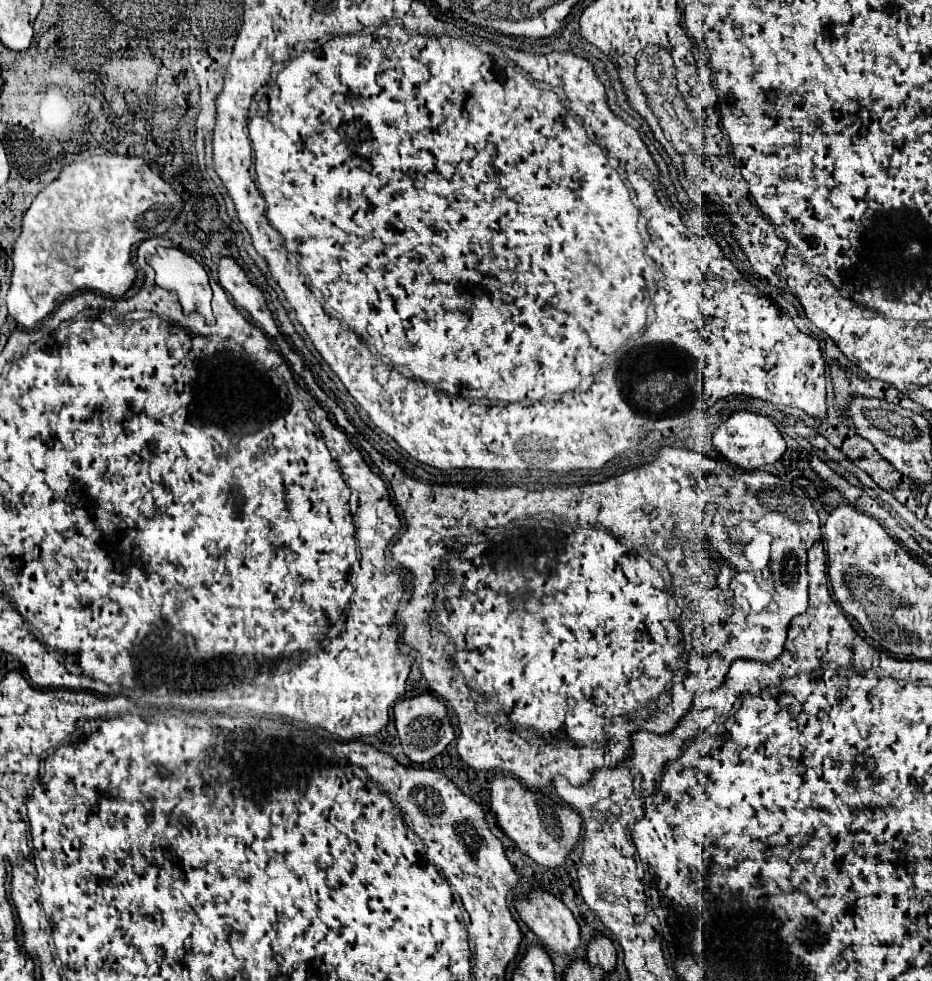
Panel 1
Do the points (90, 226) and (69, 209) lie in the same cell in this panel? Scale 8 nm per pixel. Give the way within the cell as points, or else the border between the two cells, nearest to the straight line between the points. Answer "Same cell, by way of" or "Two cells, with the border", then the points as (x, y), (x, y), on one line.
Same cell, by way of (78, 221)

